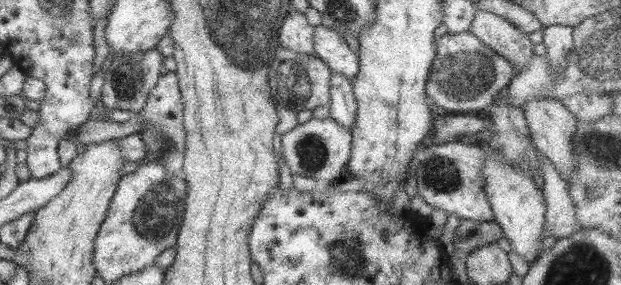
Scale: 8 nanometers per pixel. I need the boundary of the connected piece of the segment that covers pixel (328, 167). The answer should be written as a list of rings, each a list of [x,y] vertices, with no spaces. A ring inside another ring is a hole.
[[[312,117],[282,135],[282,155],[292,175],[337,183],[345,179],[348,161],[350,161],[352,139],[351,131],[341,126],[335,119]]]

